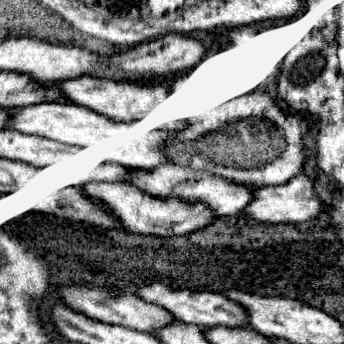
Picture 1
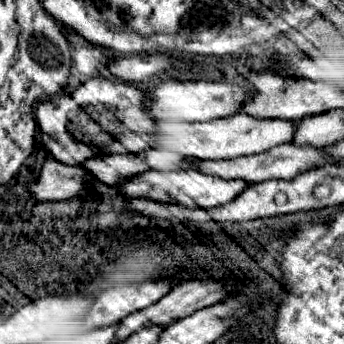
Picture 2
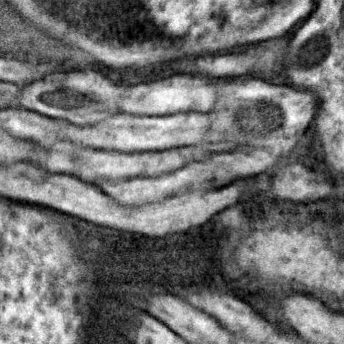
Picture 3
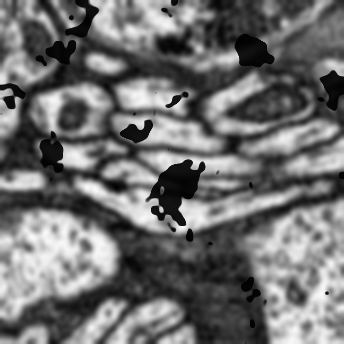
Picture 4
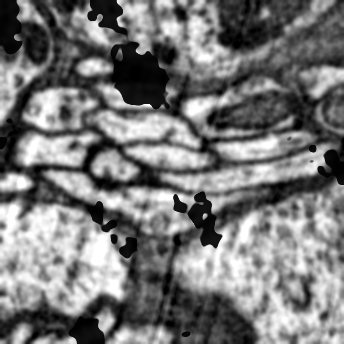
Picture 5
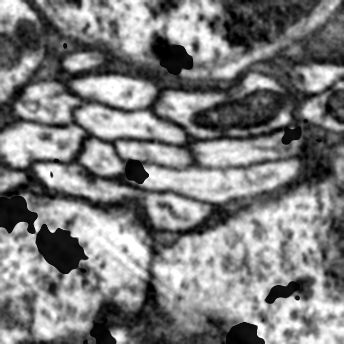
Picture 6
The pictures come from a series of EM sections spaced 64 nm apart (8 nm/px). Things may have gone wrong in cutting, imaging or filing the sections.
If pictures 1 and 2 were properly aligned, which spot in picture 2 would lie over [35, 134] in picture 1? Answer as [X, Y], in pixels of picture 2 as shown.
[286, 144]

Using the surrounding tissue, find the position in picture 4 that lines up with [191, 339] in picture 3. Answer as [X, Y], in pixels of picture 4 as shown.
[153, 333]

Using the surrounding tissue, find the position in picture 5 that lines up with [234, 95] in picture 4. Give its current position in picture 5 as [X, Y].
[234, 99]

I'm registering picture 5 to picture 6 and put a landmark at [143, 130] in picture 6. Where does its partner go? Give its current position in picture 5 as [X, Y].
[146, 130]

